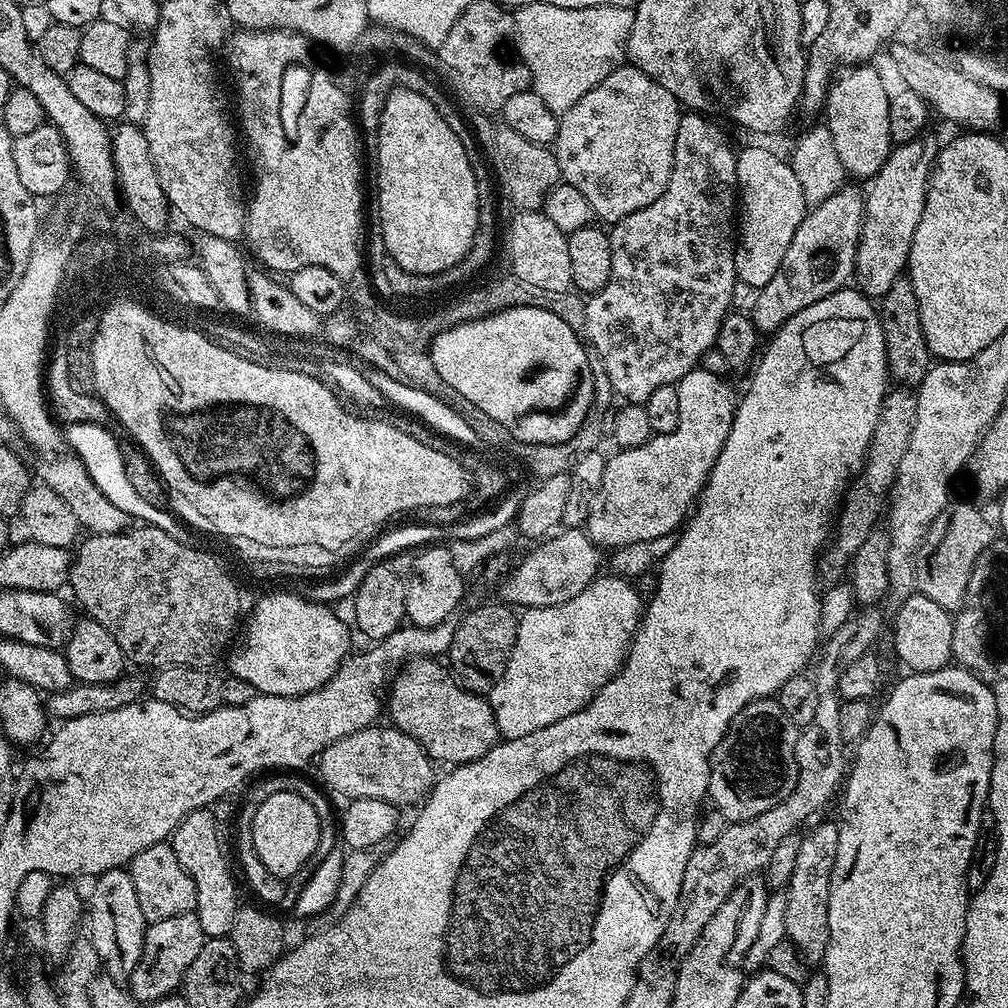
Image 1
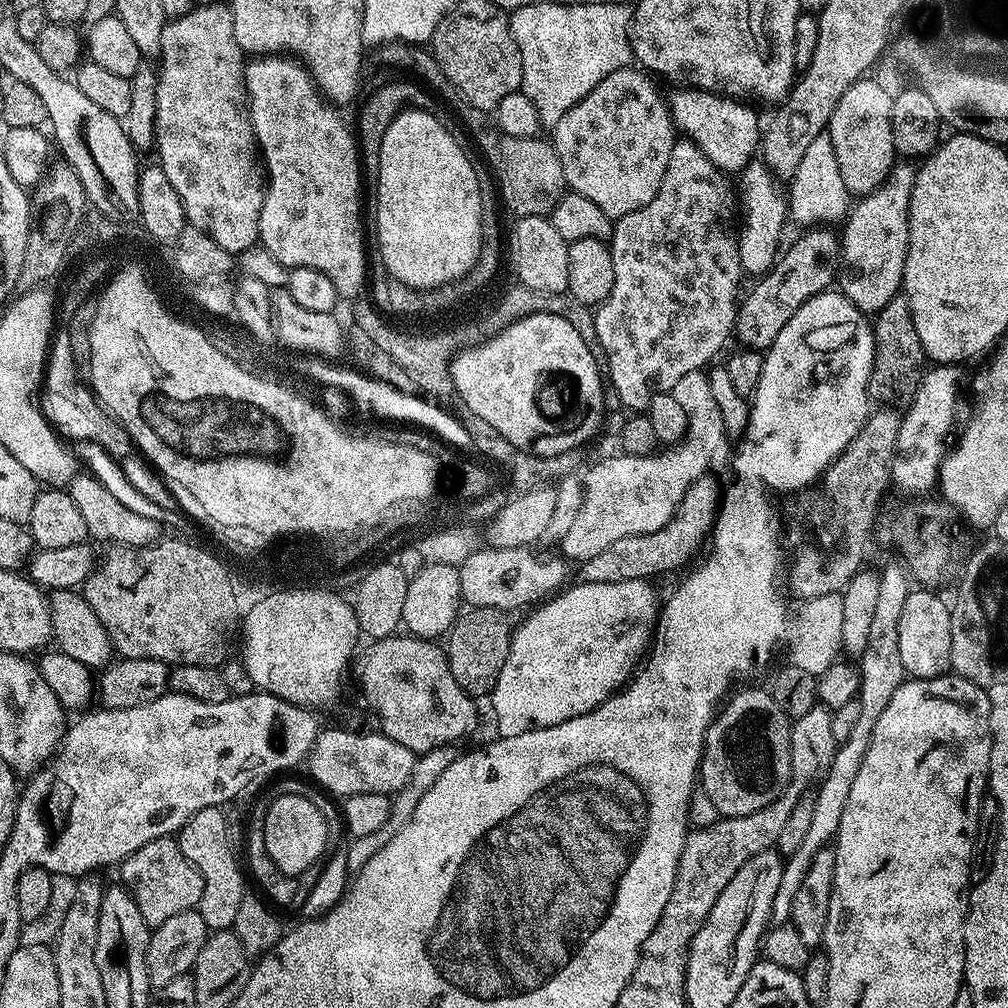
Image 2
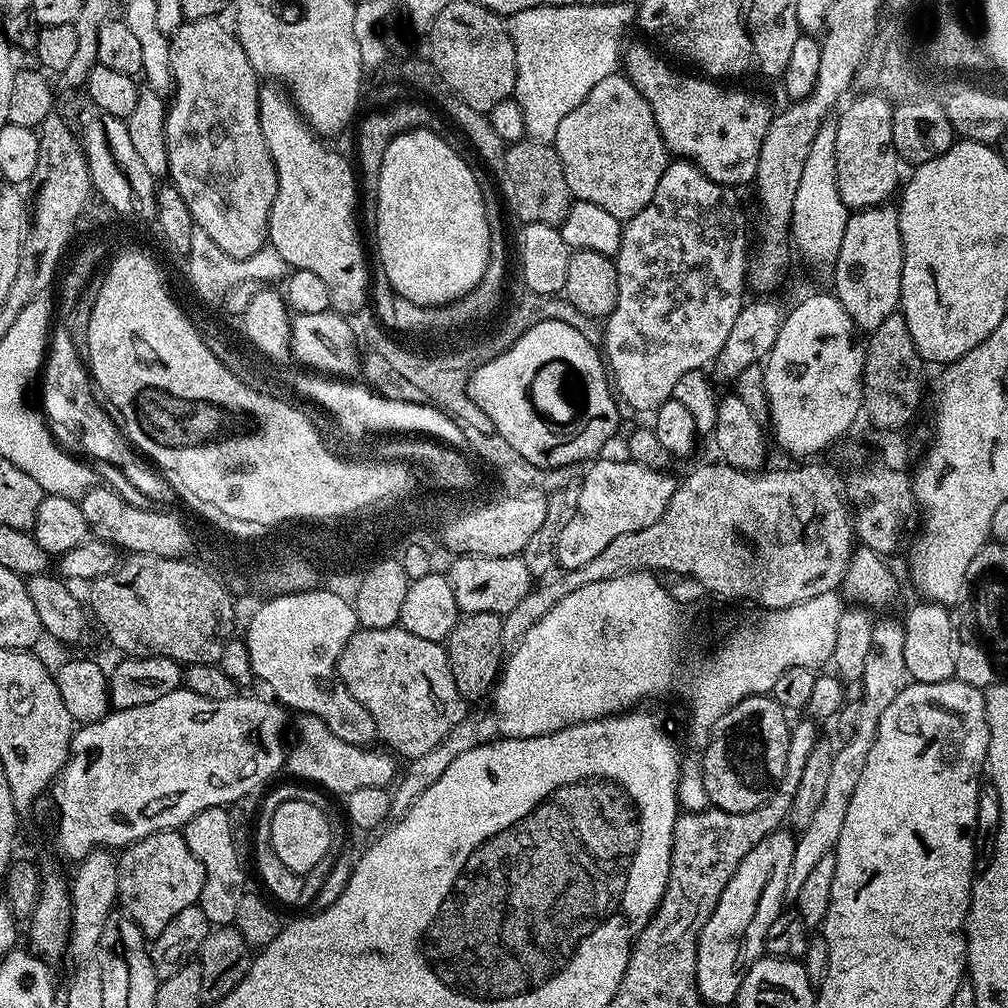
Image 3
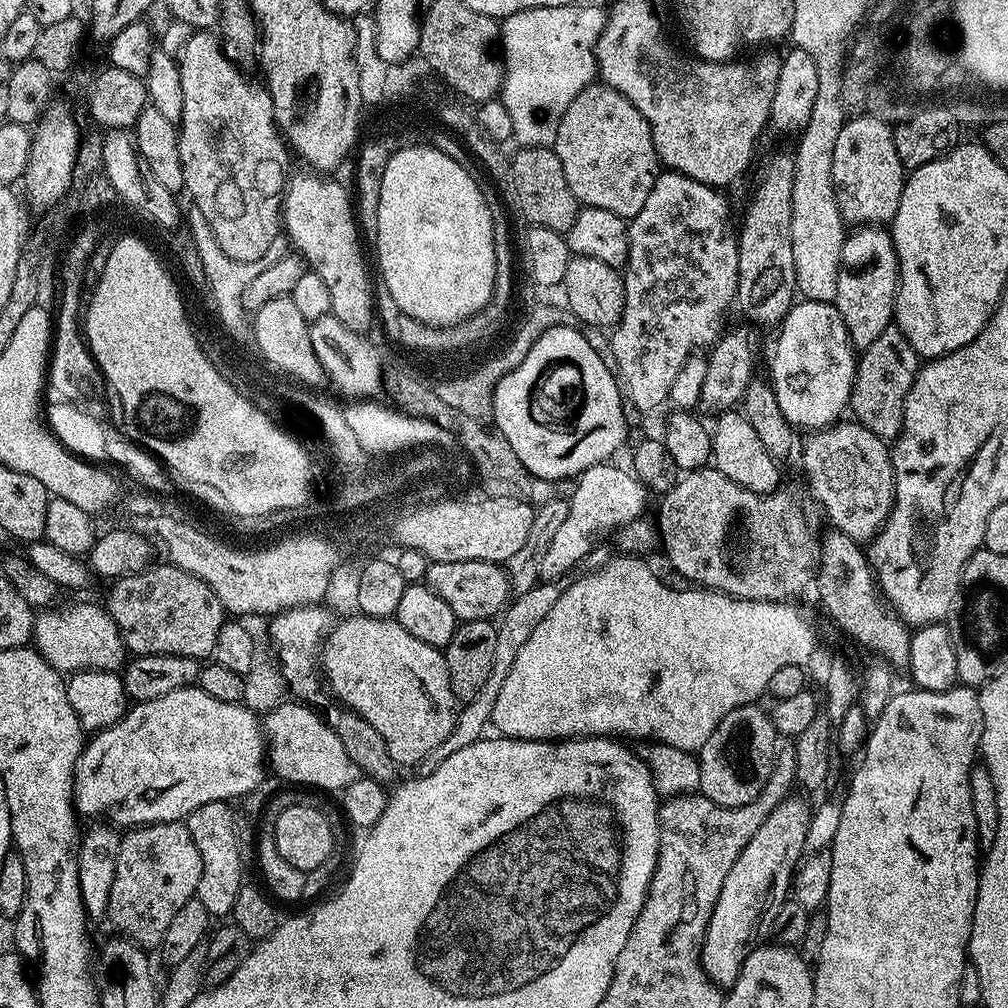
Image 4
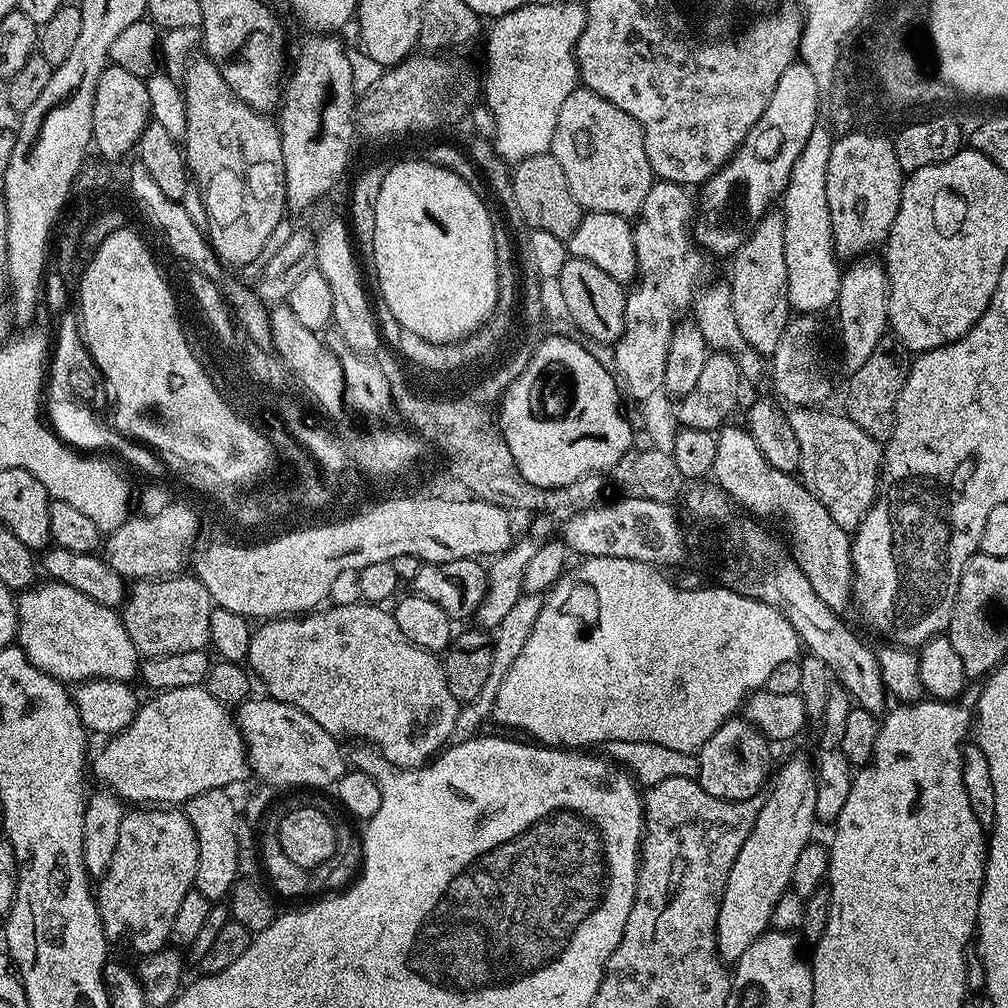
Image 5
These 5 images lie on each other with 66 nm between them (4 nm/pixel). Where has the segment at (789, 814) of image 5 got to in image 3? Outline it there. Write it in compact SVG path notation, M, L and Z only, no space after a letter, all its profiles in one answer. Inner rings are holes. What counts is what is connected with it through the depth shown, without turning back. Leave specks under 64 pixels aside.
M791 831L771 832L750 850L750 854L746 854L746 858L742 858L742 862L738 862L738 870L734 870L726 890L722 890L722 898L718 898L718 906L714 906L714 914L710 914L706 926L702 926L702 934L696 943L696 989L705 1005L731 1005L750 966L765 955L766 930L770 930L770 922L774 922L774 918L778 918L785 907L786 878L790 878L790 862L794 859L795 845L796 836Z

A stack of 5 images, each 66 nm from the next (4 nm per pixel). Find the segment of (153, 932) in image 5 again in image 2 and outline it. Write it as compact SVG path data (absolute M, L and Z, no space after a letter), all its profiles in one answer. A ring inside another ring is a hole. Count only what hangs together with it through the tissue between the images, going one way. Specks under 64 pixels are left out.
M172 836L146 842L146 846L134 850L134 854L120 861L118 871L124 879L121 880L123 887L132 893L149 929L162 926L162 922L166 922L166 918L174 918L174 914L196 908L202 898L202 874L198 874L186 854L182 854L179 843Z

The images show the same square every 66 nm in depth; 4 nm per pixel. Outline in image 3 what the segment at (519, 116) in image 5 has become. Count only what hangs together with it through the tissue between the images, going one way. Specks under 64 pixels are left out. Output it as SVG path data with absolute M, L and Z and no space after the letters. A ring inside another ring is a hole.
M549 2L546 6L513 12L507 25L510 38L514 42L514 54L516 55L514 98L518 102L518 106L522 106L522 118L526 118L527 139L537 140L543 144L552 144L558 134L558 126L561 124L562 118L566 118L566 114L570 114L570 110L574 110L574 106L582 106L586 94L590 94L590 90L594 90L594 86L598 86L598 82L602 82L602 78L613 75L621 67L622 47L620 48L620 43L624 40L624 8L620 4L556 4L556 2Z

